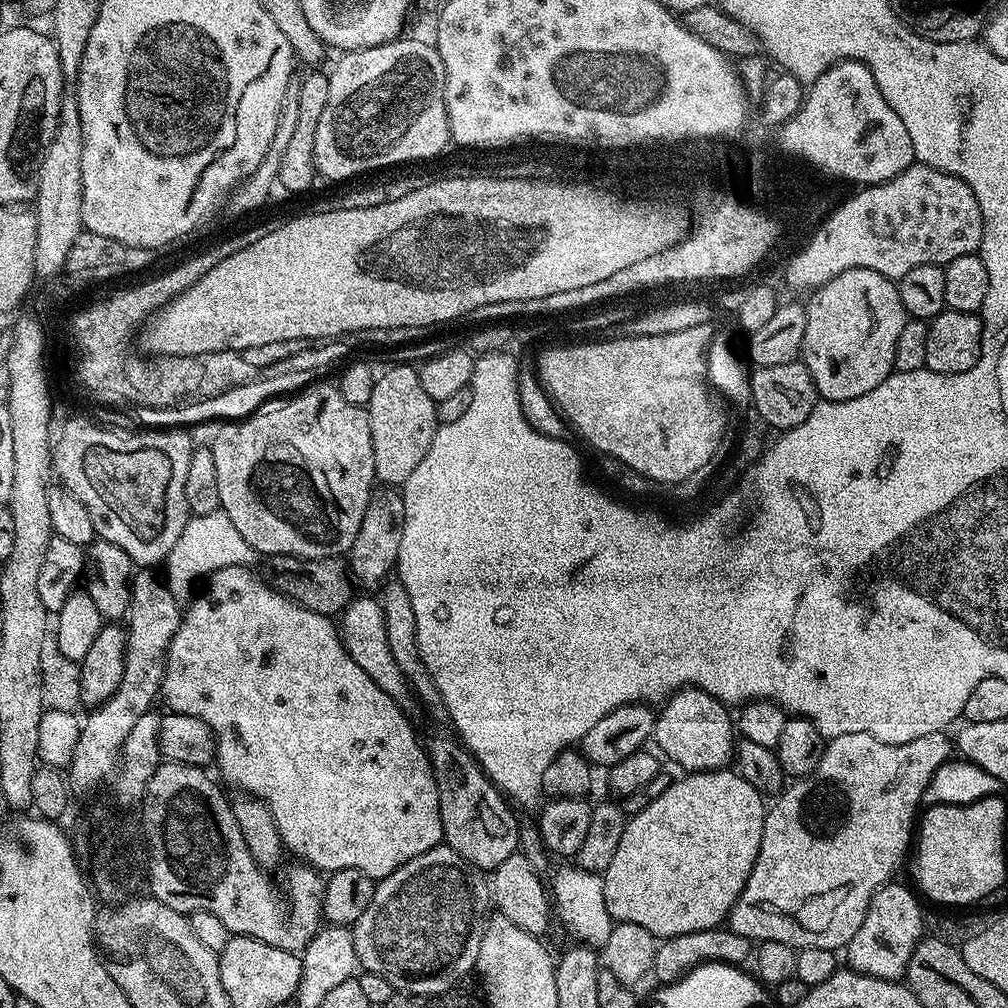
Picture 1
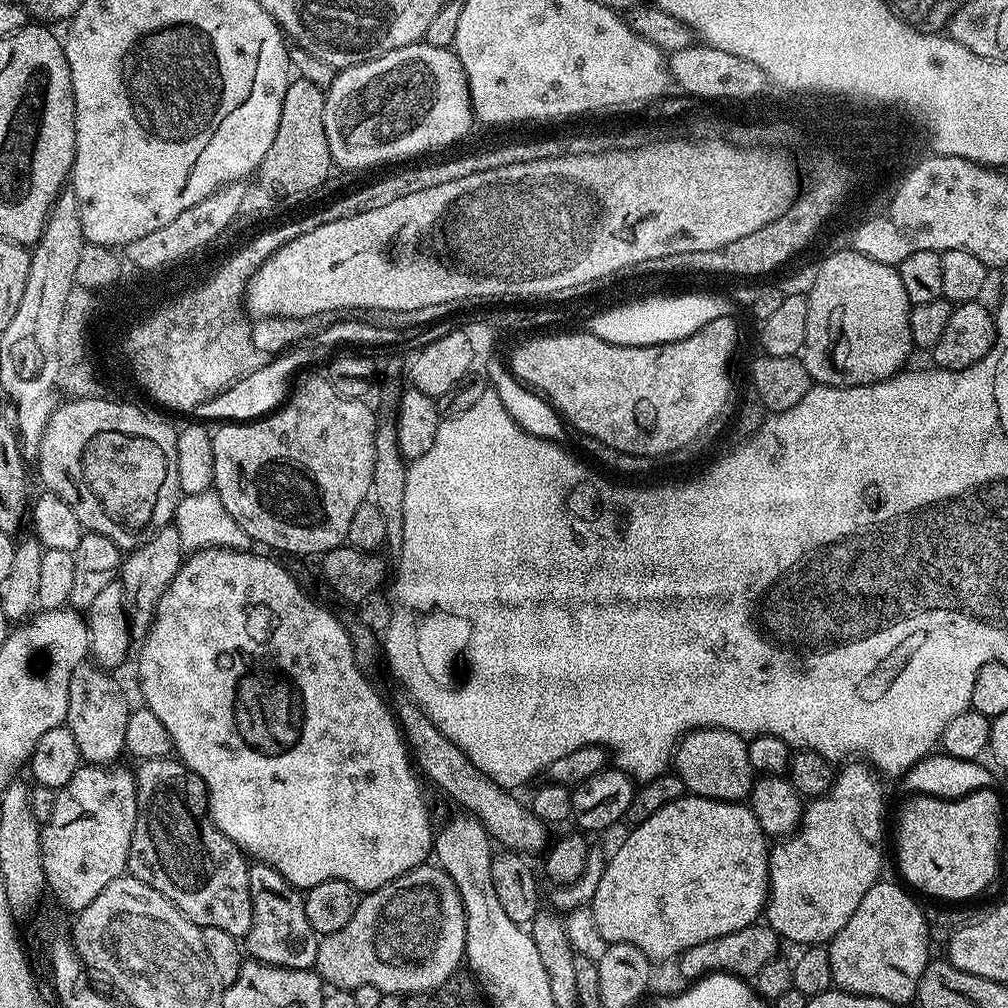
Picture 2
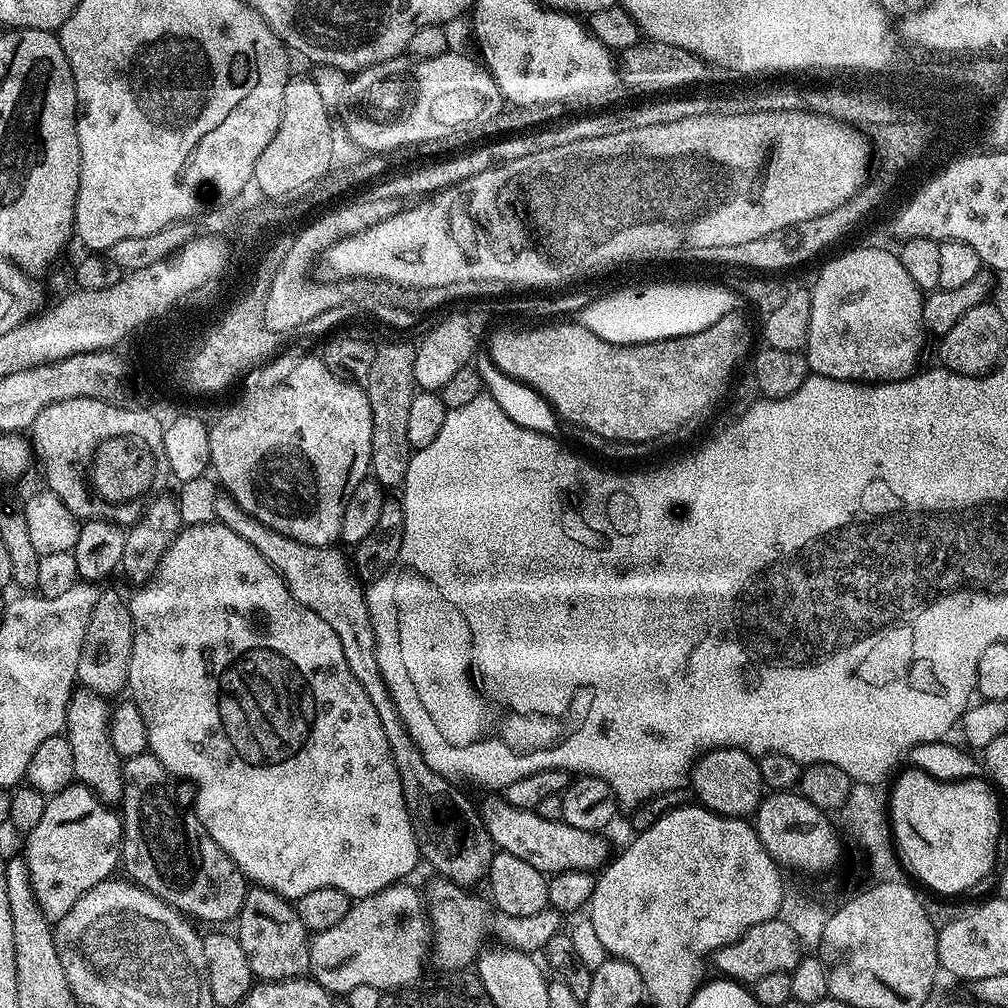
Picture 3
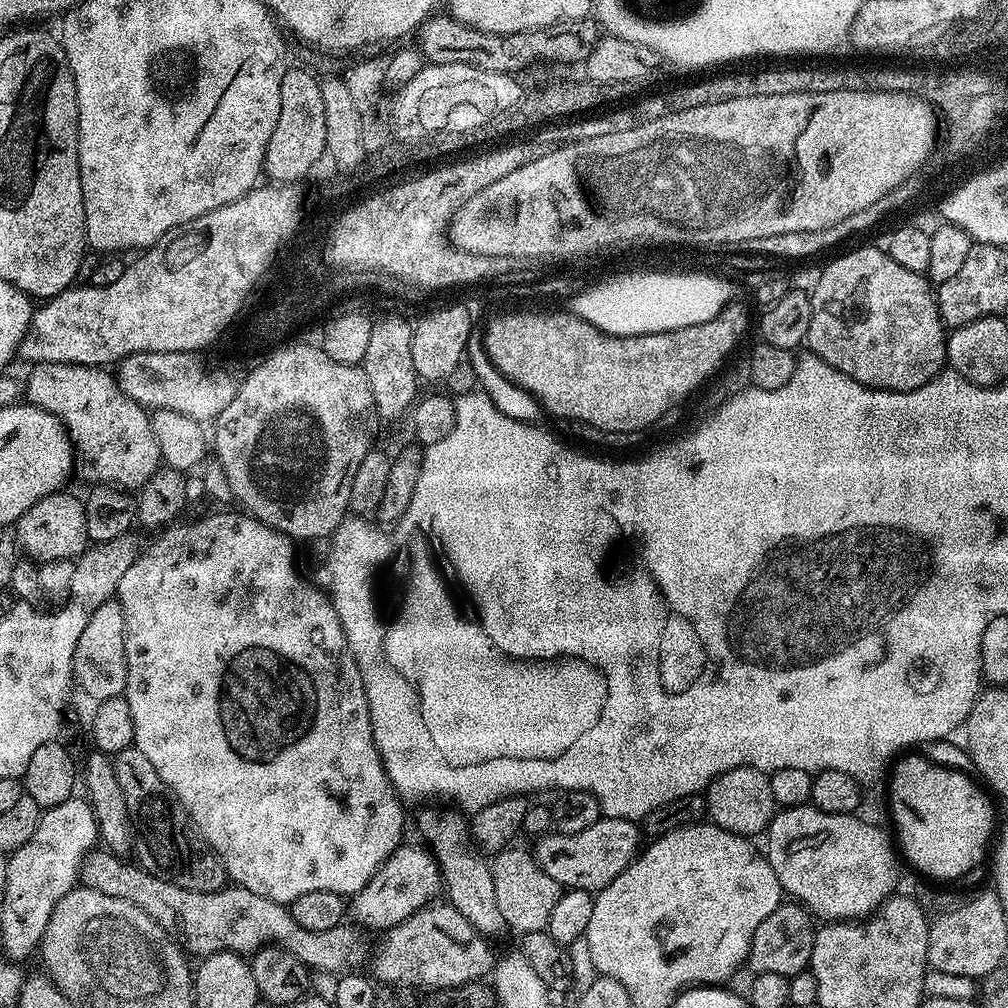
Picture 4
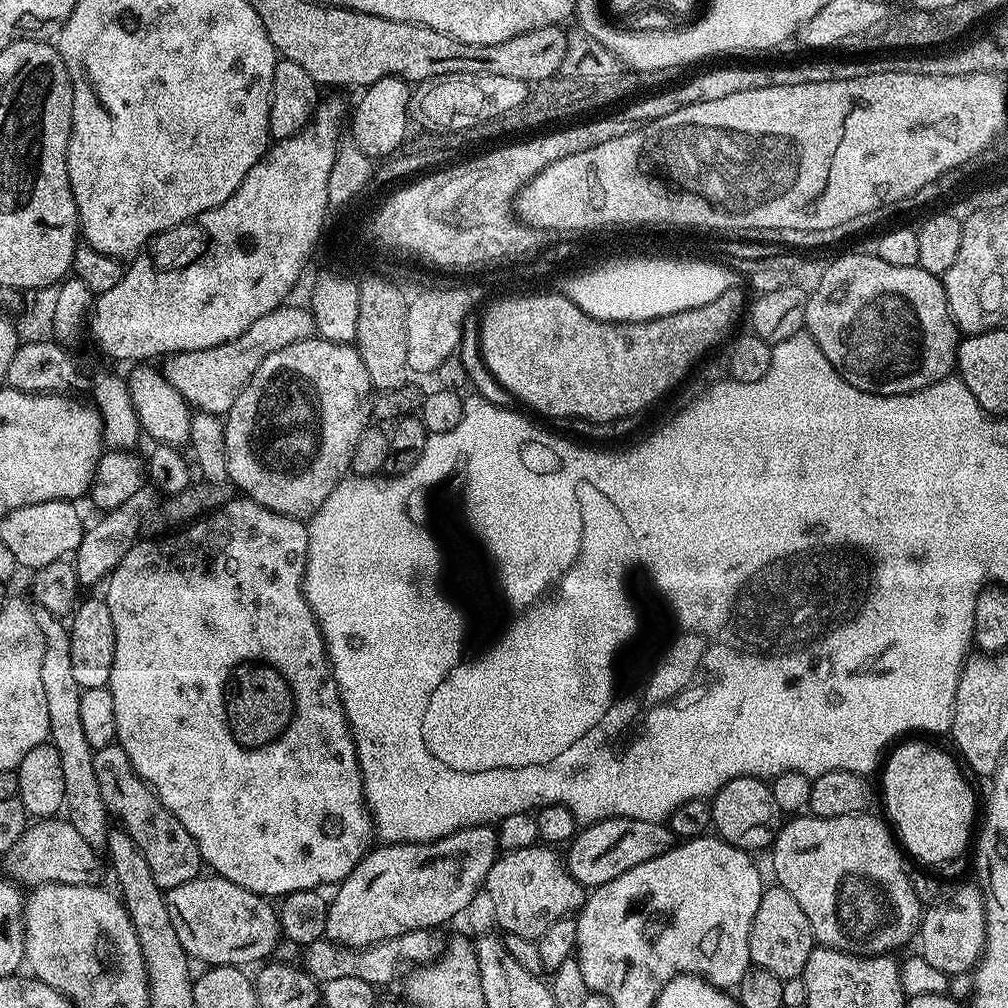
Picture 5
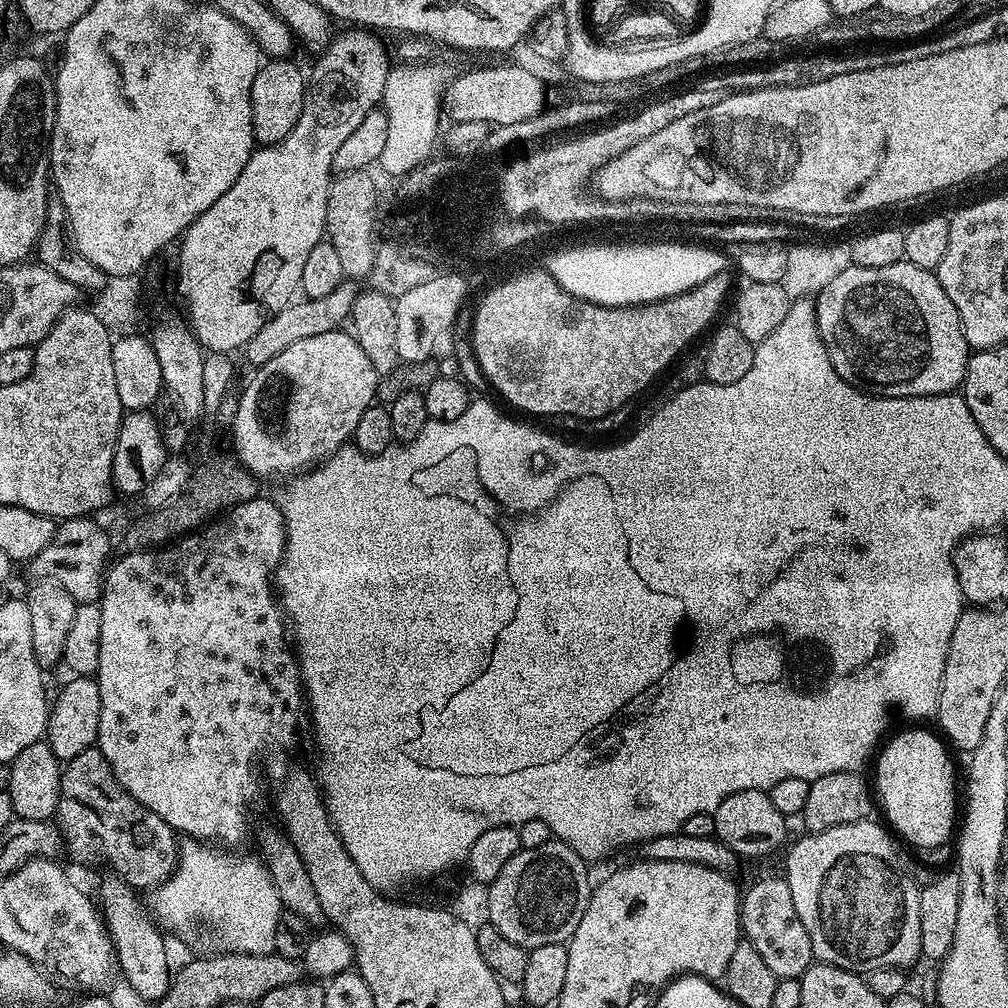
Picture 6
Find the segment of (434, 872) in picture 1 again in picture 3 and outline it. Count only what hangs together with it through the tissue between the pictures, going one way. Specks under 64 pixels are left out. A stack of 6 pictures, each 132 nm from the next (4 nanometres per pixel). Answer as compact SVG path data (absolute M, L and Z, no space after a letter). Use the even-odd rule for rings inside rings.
M397 882L390 888L384 888L381 892L375 892L373 896L361 896L353 903L350 911L346 914L346 918L342 918L342 922L338 922L338 926L330 926L330 930L322 930L315 933L311 937L308 949L310 950L310 966L308 967L311 979L318 981L320 985L328 991L329 994L346 994L350 990L354 990L354 986L374 986L381 990L399 990L409 987L421 979L420 971L424 968L424 960L426 964L426 951L430 946L430 929L426 921L426 909L419 891L408 885L408 882Z

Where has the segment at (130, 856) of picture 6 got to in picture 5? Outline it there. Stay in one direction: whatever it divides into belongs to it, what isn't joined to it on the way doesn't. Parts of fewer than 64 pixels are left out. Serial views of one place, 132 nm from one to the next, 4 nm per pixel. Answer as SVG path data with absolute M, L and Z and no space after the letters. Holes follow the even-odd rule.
M118 742L110 746L95 749L92 754L94 778L98 778L98 790L102 790L102 798L106 806L121 820L123 831L128 833L142 850L150 874L154 874L154 882L158 882L161 890L174 886L182 886L182 882L195 880L202 872L202 861L196 840L174 818L174 814L156 797L156 793L148 787L137 772L132 769L126 750Z

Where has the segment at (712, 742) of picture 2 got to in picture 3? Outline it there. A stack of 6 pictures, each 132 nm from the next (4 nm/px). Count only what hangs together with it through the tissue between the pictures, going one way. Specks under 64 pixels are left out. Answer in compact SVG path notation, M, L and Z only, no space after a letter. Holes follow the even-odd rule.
M719 748L705 752L692 766L690 787L695 799L719 816L748 818L755 813L760 801L766 795L757 757L741 748Z

